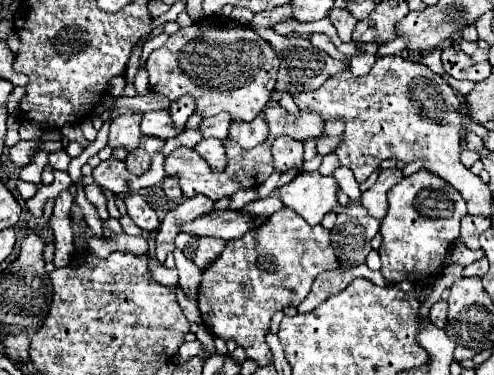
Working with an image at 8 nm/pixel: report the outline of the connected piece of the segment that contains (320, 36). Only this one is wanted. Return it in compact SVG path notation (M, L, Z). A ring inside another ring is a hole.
M310 33L310 43L314 45L314 47L318 47L318 49L322 49L322 51L326 51L332 59L340 59L340 61L350 61L344 53L340 53L336 47L334 47L334 43L330 41L330 37L328 35L324 35L324 33Z

